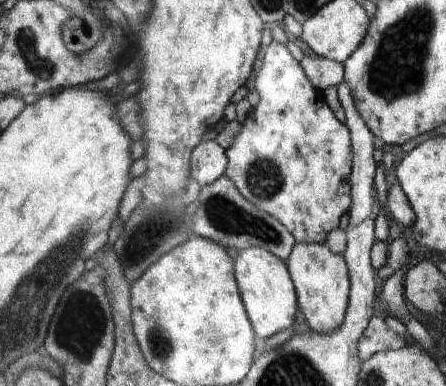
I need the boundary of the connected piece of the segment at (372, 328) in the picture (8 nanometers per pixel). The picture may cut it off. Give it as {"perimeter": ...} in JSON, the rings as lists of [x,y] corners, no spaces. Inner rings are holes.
{"perimeter":[[[374,315],[372,320],[369,320],[368,328],[365,328],[364,336],[361,336],[357,344],[357,356],[363,364],[364,360],[371,359],[376,352],[399,350],[403,346],[406,346],[403,335],[389,328],[385,324],[384,316]]]}

